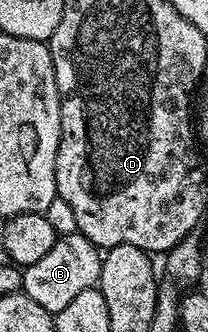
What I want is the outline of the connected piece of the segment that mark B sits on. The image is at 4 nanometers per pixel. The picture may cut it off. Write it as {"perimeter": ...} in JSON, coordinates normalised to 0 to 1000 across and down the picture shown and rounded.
{"perimeter":[[[303,702],[279,726],[202,771],[183,789],[120,801],[106,810],[106,864],[101,880],[135,889],[212,937],[274,949],[385,889],[385,877],[423,877],[466,861],[490,813],[495,765],[471,741],[447,738],[399,702]]]}

